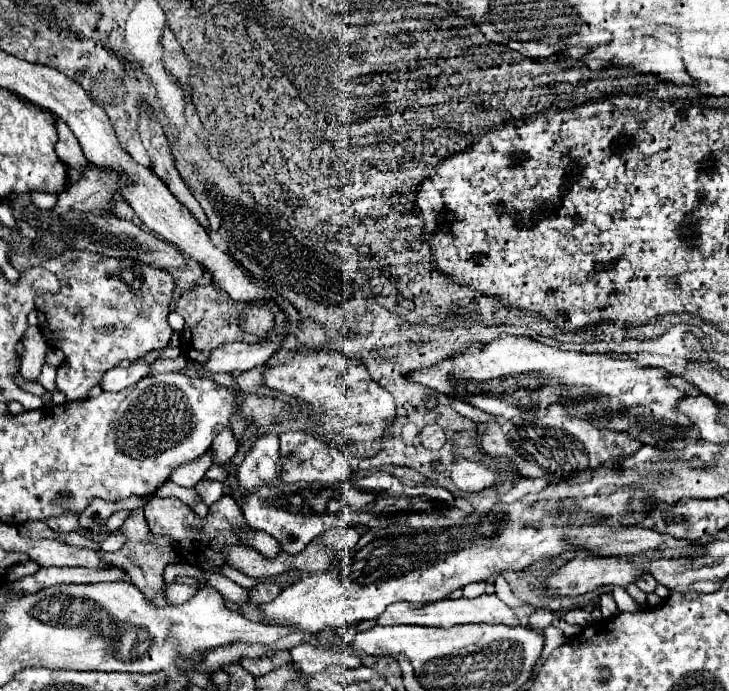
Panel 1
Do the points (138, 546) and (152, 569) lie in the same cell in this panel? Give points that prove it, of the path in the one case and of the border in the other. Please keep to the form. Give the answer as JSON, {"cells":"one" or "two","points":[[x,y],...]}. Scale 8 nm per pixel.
{"cells":"one","points":[[142,560]]}

